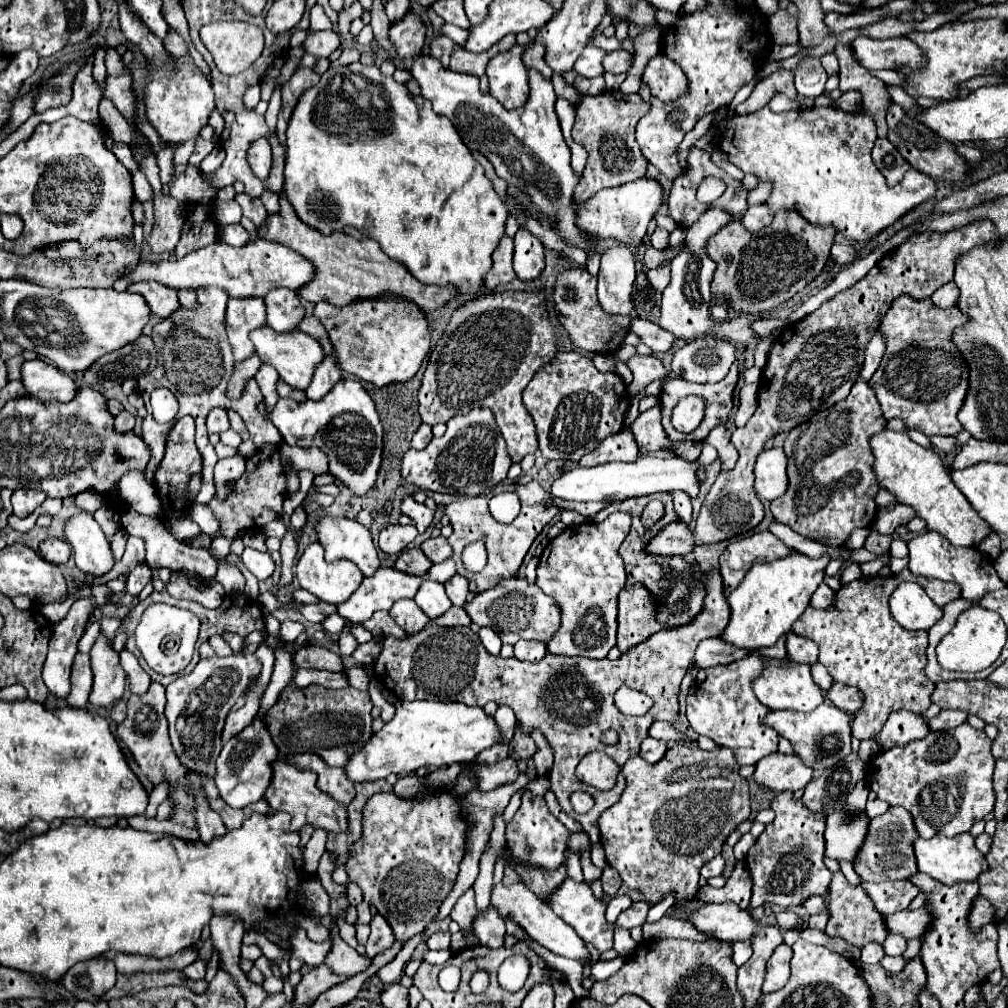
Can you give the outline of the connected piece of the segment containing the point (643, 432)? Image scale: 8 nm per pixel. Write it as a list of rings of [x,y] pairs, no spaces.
[[[655,405],[653,409],[641,413],[631,425],[631,433],[635,435],[635,443],[639,443],[641,453],[659,451],[665,447],[665,431],[661,427],[661,407]]]

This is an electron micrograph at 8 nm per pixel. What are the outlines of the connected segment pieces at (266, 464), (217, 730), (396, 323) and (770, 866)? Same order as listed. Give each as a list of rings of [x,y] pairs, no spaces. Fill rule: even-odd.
[[[267,445],[247,459],[247,473],[237,481],[237,487],[233,487],[229,497],[225,501],[219,501],[217,497],[213,497],[209,505],[221,525],[219,535],[233,539],[235,533],[243,529],[257,529],[257,527],[267,525],[269,521],[281,519],[281,513],[283,513],[281,505],[285,497],[287,497],[285,473],[279,461],[279,451],[277,447]]]
[[[231,655],[201,659],[189,675],[177,677],[167,685],[165,717],[169,721],[169,737],[175,753],[183,765],[215,775],[215,759],[221,751],[221,731],[227,713],[233,709],[237,699],[247,691],[251,679],[261,673],[261,661],[255,655]]]
[[[403,299],[355,301],[345,307],[319,303],[313,313],[329,333],[339,367],[375,387],[407,383],[413,379],[431,349],[427,319],[415,305]]]
[[[783,791],[775,797],[771,809],[775,811],[775,821],[765,827],[755,845],[747,851],[743,863],[753,879],[751,909],[761,905],[797,907],[811,895],[821,895],[829,889],[831,871],[823,865],[825,853],[825,815],[811,813],[801,801],[793,799],[791,791]]]

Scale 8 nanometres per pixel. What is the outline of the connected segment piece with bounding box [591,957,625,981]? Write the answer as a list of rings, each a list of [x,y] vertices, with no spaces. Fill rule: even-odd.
[[[621,957],[621,959],[613,959],[613,961],[597,961],[593,967],[591,967],[591,975],[593,975],[593,979],[597,979],[597,981],[603,981],[603,979],[607,979],[607,977],[611,977],[613,975],[613,971],[615,969],[621,969],[621,965],[625,963],[625,959]]]

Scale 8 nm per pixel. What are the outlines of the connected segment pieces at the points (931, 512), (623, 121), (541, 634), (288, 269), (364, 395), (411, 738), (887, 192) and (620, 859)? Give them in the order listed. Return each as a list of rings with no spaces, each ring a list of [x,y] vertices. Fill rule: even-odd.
[[[885,429],[883,433],[875,433],[871,437],[871,451],[875,453],[873,473],[879,487],[895,495],[897,503],[913,507],[915,515],[927,523],[929,531],[943,535],[955,547],[977,547],[991,533],[991,527],[975,515],[971,503],[959,495],[949,471],[933,449],[913,443],[905,433]]]
[[[603,91],[595,97],[581,97],[571,135],[575,143],[585,147],[587,165],[575,187],[575,203],[583,203],[601,189],[619,187],[645,175],[647,159],[635,141],[635,125],[647,111],[647,101],[643,101],[639,95],[623,95],[621,91]]]
[[[521,577],[503,579],[503,583],[495,585],[495,589],[475,595],[465,603],[465,611],[473,623],[479,627],[491,627],[501,637],[501,643],[509,645],[515,645],[519,639],[547,643],[553,639],[561,619],[555,599],[545,595],[537,583],[527,583],[527,579]]]
[[[253,239],[245,247],[231,247],[223,241],[211,243],[203,249],[191,251],[183,259],[163,261],[163,263],[139,263],[133,273],[127,273],[123,279],[115,283],[117,291],[123,291],[131,281],[157,281],[167,287],[177,289],[197,289],[205,285],[223,287],[229,291],[229,297],[263,297],[273,287],[287,287],[287,289],[301,289],[307,285],[315,275],[315,267],[305,259],[299,257],[293,249],[265,241],[265,239]]]
[[[341,379],[319,401],[305,399],[303,403],[297,403],[295,399],[279,399],[271,413],[271,423],[279,429],[287,445],[313,445],[329,455],[329,473],[353,493],[365,495],[375,485],[381,465],[383,427],[375,403],[357,379]]]
[[[397,701],[393,719],[351,753],[343,769],[353,783],[385,779],[389,773],[403,777],[419,767],[471,763],[483,749],[497,743],[503,743],[503,735],[493,717],[487,717],[481,707],[467,707],[455,701]]]
[[[767,105],[749,115],[731,115],[727,117],[727,107],[721,107],[711,121],[709,131],[695,141],[697,149],[713,153],[715,145],[729,157],[729,161],[739,167],[743,173],[755,175],[759,181],[769,181],[773,185],[771,195],[765,205],[771,207],[773,213],[779,209],[799,211],[803,219],[813,225],[833,225],[851,241],[869,241],[885,227],[893,225],[901,215],[905,215],[915,205],[931,199],[935,195],[935,181],[923,175],[917,169],[909,169],[901,183],[895,187],[887,187],[883,175],[871,161],[871,149],[877,139],[875,123],[867,115],[865,109],[857,113],[845,113],[837,107],[813,107],[789,113],[773,113]],[[721,121],[727,121],[721,131],[717,127]]]
[[[675,743],[655,765],[649,765],[637,755],[623,767],[627,787],[619,803],[603,811],[599,817],[601,845],[605,849],[607,863],[619,871],[623,883],[631,891],[641,891],[645,901],[653,905],[671,891],[677,897],[677,907],[689,903],[699,889],[699,867],[719,855],[727,835],[735,831],[739,823],[749,819],[749,799],[695,799],[695,795],[703,795],[703,779],[699,779],[699,771],[703,771],[703,751],[699,747]]]

